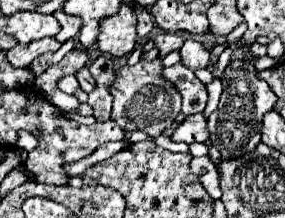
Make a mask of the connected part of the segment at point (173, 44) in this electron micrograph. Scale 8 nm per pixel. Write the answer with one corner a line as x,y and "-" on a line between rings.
164,32
164,34
158,34
156,36
156,46
160,48
160,56
166,56
174,50
180,50
182,44
184,44
184,38
180,34
170,34
170,32

